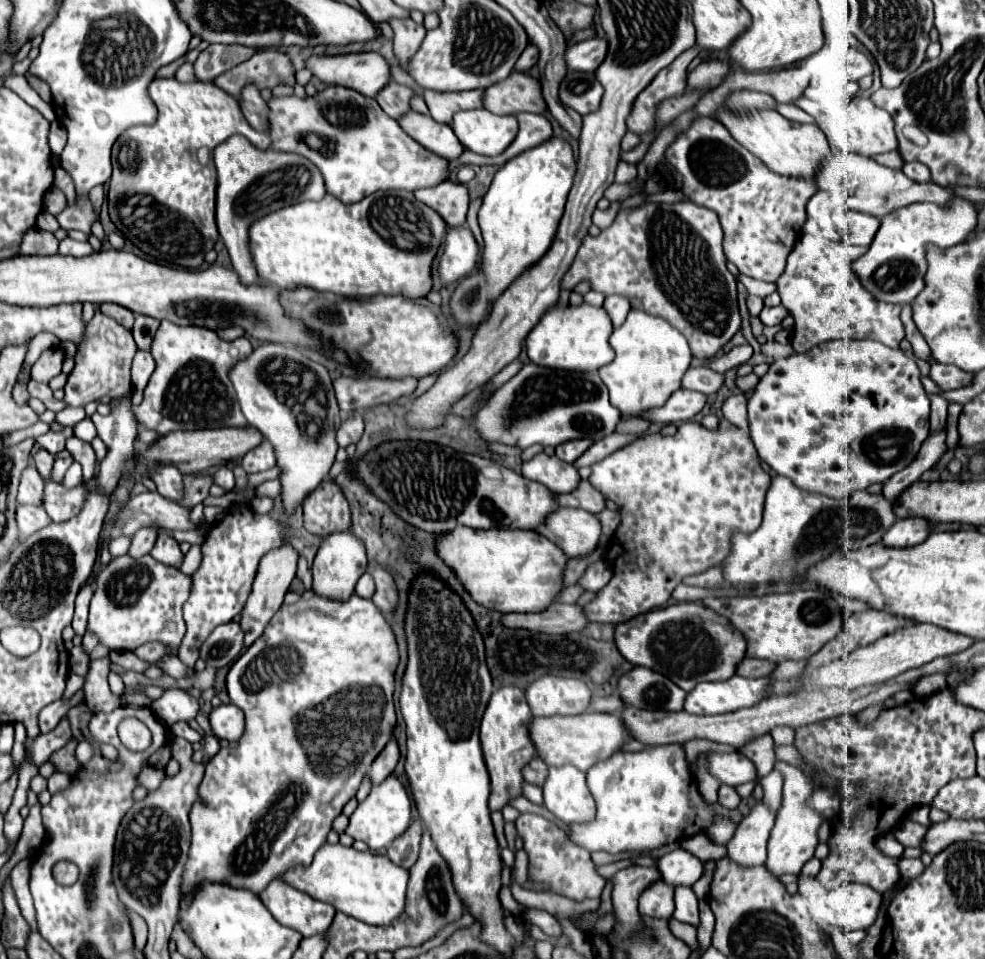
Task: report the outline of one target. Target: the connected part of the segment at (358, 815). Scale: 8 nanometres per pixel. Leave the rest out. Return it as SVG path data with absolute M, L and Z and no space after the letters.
M389 775L379 787L371 789L369 797L363 803L359 803L355 813L349 817L349 827L345 833L351 835L353 839L365 841L371 851L379 851L379 849L389 847L393 843L393 839L403 835L403 831L407 831L409 825L411 825L409 795L407 795L405 787L401 785L401 781L393 775Z

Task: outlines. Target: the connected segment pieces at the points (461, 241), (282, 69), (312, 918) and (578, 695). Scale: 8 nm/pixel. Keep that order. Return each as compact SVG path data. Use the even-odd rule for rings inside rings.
M467 227L449 229L443 245L443 255L439 261L439 279L445 285L465 279L477 261L477 243Z
M265 51L265 53L255 53L249 61L239 63L237 67L221 73L215 79L215 85L221 87L225 93L231 93L235 97L235 91L243 87L243 83L249 83L255 79L255 83L263 87L273 87L277 83L287 83L293 85L293 67L289 63L289 57L279 53L279 51Z
M281 879L271 883L267 891L261 891L259 897L281 925L299 931L303 937L327 931L337 913L331 903L313 899L295 887L287 887Z
M543 675L527 687L527 701L535 717L579 715L587 711L589 699L589 687L575 677Z

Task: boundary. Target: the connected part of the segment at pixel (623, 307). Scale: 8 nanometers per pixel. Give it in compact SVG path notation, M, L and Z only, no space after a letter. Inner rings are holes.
M609 295L609 297L605 297L603 307L607 309L607 313L609 313L611 321L613 321L613 327L619 327L625 321L625 317L627 317L627 313L631 309L631 303L623 295Z

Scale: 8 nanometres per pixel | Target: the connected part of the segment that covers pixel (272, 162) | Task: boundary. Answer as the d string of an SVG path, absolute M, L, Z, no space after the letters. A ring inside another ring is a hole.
M241 135L229 137L213 149L217 167L217 229L231 255L231 263L243 283L255 283L257 271L247 255L247 227L255 219L277 211L285 205L295 205L307 199L319 201L325 195L325 185L319 169L295 153L281 153L275 149L255 149Z

